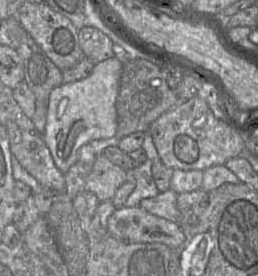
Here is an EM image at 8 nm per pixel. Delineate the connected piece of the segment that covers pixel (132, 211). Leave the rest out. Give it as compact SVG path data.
M140 206L116 209L107 221L107 233L124 243L162 243L170 249L185 241L179 223L153 215Z

